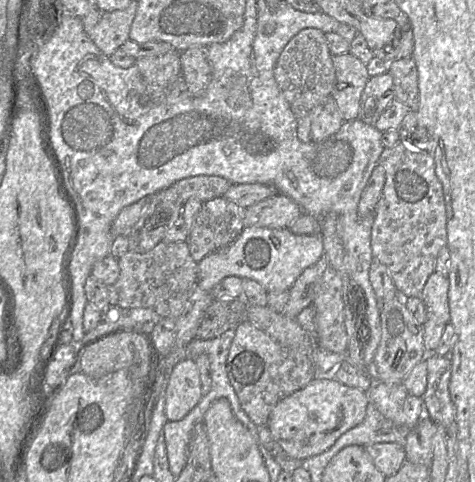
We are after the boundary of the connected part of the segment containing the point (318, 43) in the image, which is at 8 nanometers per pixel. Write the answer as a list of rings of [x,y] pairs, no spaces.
[[[304,28],[284,47],[274,67],[277,85],[297,118],[307,116],[325,103],[335,87],[335,69],[325,34],[318,28]]]

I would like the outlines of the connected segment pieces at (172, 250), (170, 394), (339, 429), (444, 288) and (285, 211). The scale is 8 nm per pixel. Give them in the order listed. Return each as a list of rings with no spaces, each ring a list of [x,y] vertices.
[[[162,241],[146,253],[128,251],[118,259],[120,275],[118,280],[109,288],[109,304],[122,308],[148,308],[154,310],[162,318],[176,320],[182,313],[184,306],[197,288],[198,263],[191,254],[187,241]]]
[[[185,359],[173,368],[165,395],[168,421],[183,419],[202,398],[199,372],[195,360]]]
[[[336,378],[314,379],[303,389],[280,400],[266,426],[284,452],[305,461],[327,451],[341,435],[362,423],[369,402],[366,392],[342,384]]]
[[[433,272],[422,291],[427,312],[435,314],[445,325],[450,323],[450,310],[448,301],[449,279],[437,272]]]
[[[277,193],[246,208],[244,226],[288,228],[302,214],[301,207],[295,201]]]

